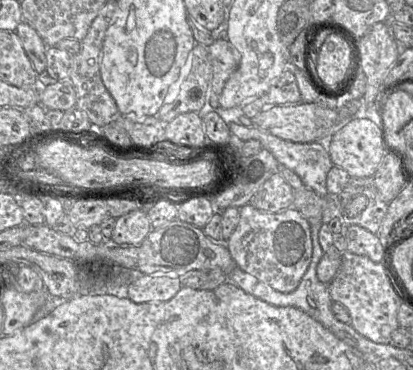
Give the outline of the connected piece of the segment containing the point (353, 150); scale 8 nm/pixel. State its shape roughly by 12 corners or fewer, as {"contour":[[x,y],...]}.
{"contour":[[349,121],[327,139],[333,165],[373,177],[385,155],[378,123]]}

